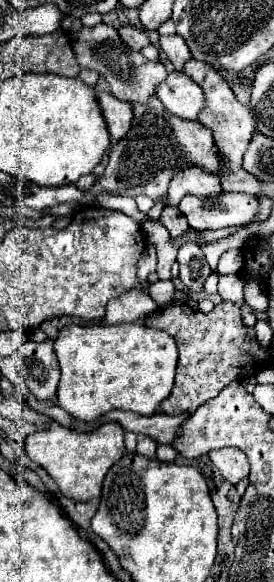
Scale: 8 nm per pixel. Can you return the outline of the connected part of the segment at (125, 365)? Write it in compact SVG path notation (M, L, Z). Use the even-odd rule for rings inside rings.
M138 323L122 325L66 325L58 339L54 341L54 353L60 365L60 383L58 383L58 405L66 409L76 421L94 421L100 415L122 409L134 411L140 415L152 415L158 411L160 403L170 395L174 385L178 349L174 339L160 331L150 329Z

